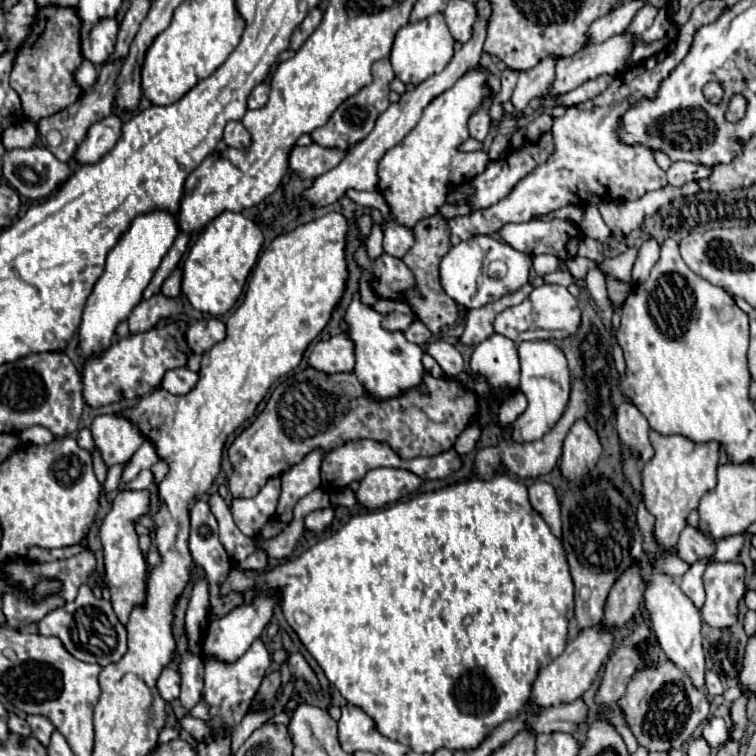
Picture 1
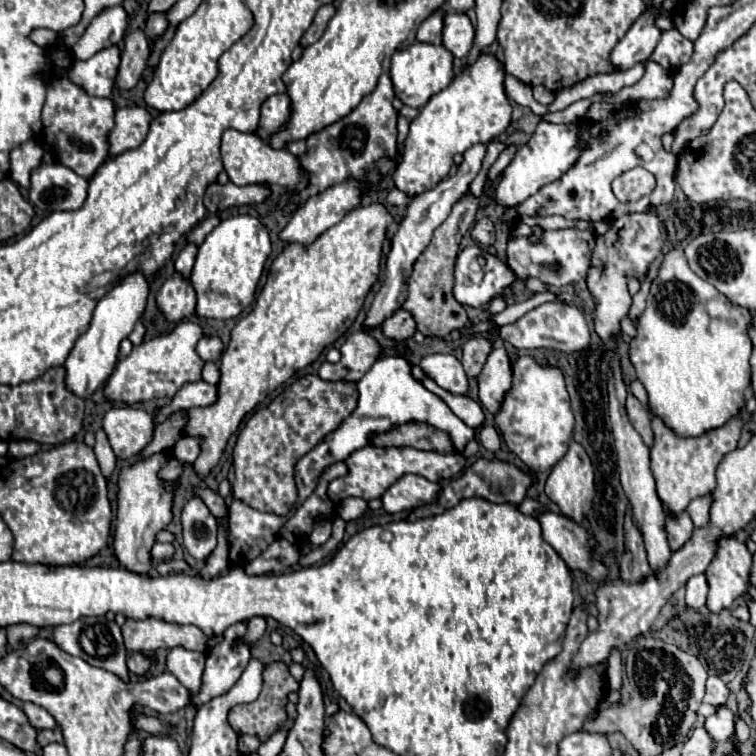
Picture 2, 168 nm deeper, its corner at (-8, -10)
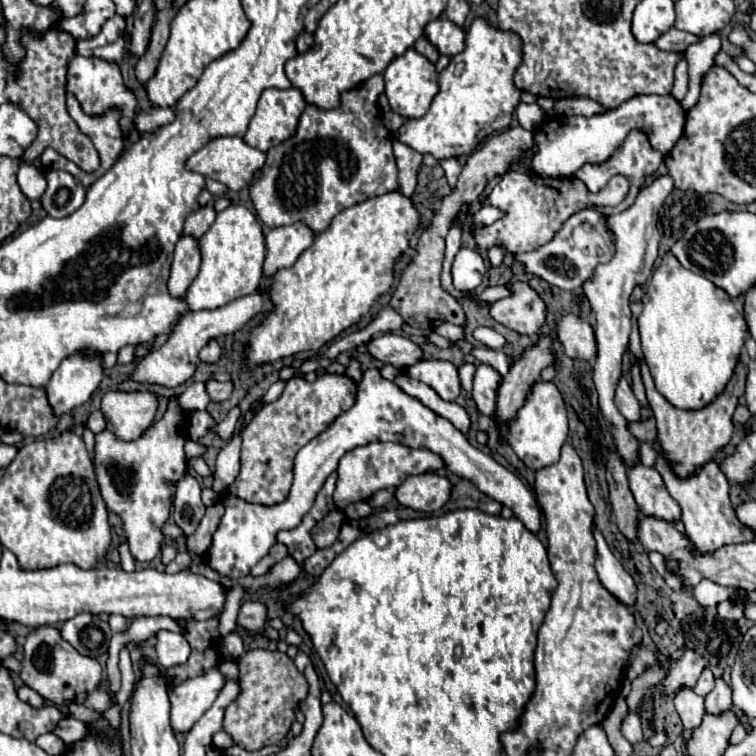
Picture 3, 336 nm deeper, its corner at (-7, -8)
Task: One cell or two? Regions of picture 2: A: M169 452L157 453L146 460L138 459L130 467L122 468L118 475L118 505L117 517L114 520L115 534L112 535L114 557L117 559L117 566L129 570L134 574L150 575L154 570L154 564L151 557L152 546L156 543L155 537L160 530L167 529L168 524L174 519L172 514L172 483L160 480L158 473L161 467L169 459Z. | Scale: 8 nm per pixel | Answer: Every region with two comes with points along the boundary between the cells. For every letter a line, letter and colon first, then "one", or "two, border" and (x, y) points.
A: one

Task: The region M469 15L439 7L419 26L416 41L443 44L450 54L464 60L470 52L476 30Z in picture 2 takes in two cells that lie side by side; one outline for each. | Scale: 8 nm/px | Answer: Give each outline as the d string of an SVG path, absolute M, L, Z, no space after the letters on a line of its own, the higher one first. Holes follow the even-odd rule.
M439 7L432 12L426 20L419 26L416 33L416 41L427 42L434 45L442 44L443 21L447 10Z
M449 9L443 21L442 44L461 60L466 59L470 52L476 30L469 15Z

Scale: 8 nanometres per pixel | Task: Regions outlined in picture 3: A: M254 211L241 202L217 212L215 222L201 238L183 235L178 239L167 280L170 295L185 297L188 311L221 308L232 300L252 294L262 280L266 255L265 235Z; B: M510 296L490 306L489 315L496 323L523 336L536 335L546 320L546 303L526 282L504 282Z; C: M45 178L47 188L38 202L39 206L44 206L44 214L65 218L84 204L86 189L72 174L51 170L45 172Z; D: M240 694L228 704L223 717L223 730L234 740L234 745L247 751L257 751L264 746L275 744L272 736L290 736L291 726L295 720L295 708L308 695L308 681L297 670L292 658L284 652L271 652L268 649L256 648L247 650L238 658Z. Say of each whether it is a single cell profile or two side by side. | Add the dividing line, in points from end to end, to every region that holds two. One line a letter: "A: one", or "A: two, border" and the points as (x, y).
A: two, border (199, 239), (200, 264), (197, 274), (185, 292), (185, 297)
B: one
C: one
D: one

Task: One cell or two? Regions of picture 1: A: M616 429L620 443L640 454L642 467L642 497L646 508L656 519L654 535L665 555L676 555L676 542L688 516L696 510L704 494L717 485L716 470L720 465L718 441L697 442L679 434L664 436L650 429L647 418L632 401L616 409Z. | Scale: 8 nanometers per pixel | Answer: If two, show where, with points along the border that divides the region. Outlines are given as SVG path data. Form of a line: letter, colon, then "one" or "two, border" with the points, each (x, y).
A: two, border (650, 429), (648, 438), (653, 454), (649, 459), (641, 463)

